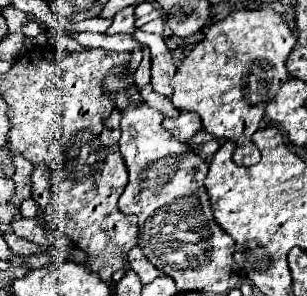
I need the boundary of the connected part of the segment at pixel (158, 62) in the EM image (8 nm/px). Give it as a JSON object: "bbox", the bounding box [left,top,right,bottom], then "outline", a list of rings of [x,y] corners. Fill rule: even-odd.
{"bbox":[134,30,176,98],"outline":[[[136,30],[134,36],[140,42],[144,42],[150,50],[150,60],[152,60],[152,82],[150,84],[152,84],[154,92],[170,98],[172,96],[170,80],[176,74],[176,66],[174,66],[170,50],[166,48],[164,40],[156,34],[144,34],[142,30]]]}

